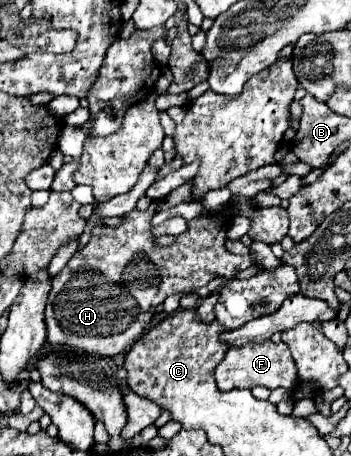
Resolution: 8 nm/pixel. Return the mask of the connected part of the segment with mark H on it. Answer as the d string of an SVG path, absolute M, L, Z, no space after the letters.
M235 198L235 202L223 208L223 216L221 212L201 214L187 222L187 232L177 236L171 246L157 246L151 218L161 204L163 200L155 200L143 212L129 212L117 228L93 228L89 244L77 250L67 266L53 276L53 290L45 308L47 340L53 346L61 344L89 354L115 356L141 336L153 318L153 308L163 304L167 296L201 288L215 276L233 279L237 272L251 266L250 257L240 257L226 249L227 228L233 216L251 220L249 238L252 241L281 242L289 230L285 208L253 206L247 198Z

